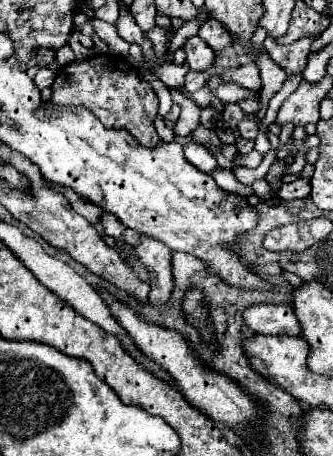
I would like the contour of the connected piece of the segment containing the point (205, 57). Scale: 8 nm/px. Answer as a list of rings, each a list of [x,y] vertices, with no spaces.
[[[198,35],[188,37],[186,43],[182,45],[182,51],[186,53],[186,63],[192,71],[204,71],[212,65],[214,51]]]

